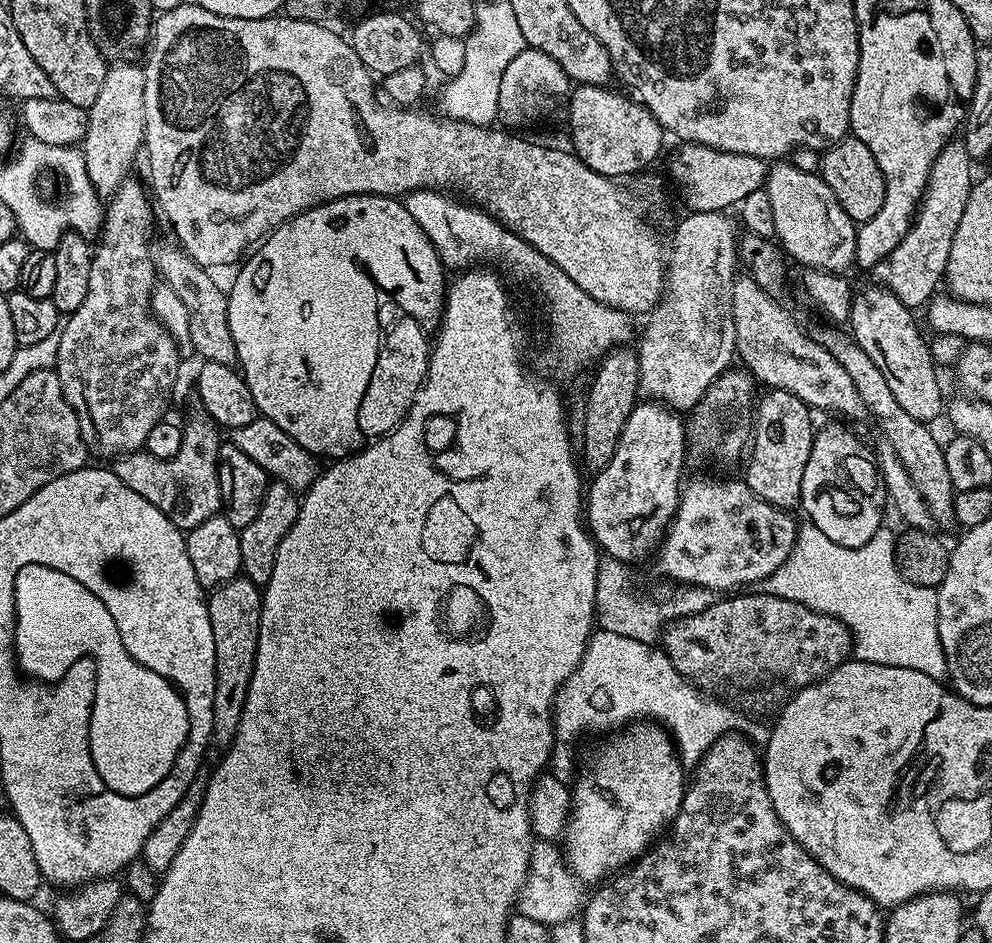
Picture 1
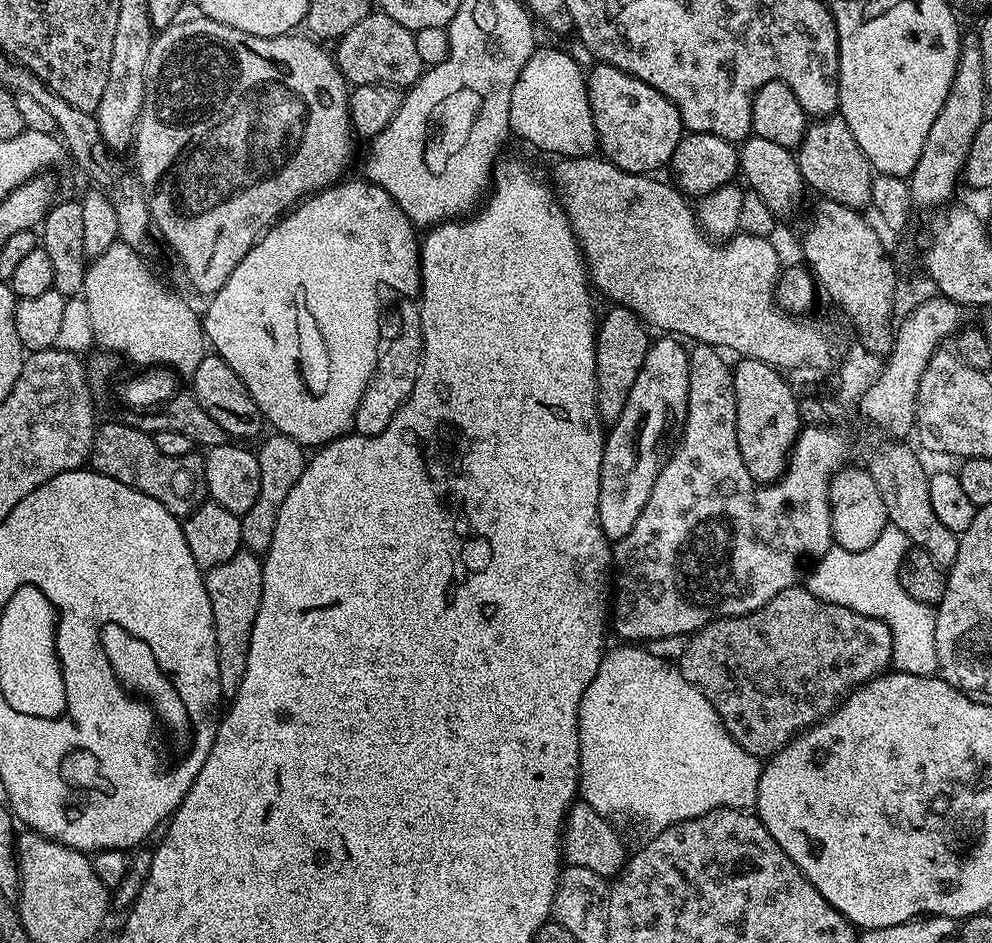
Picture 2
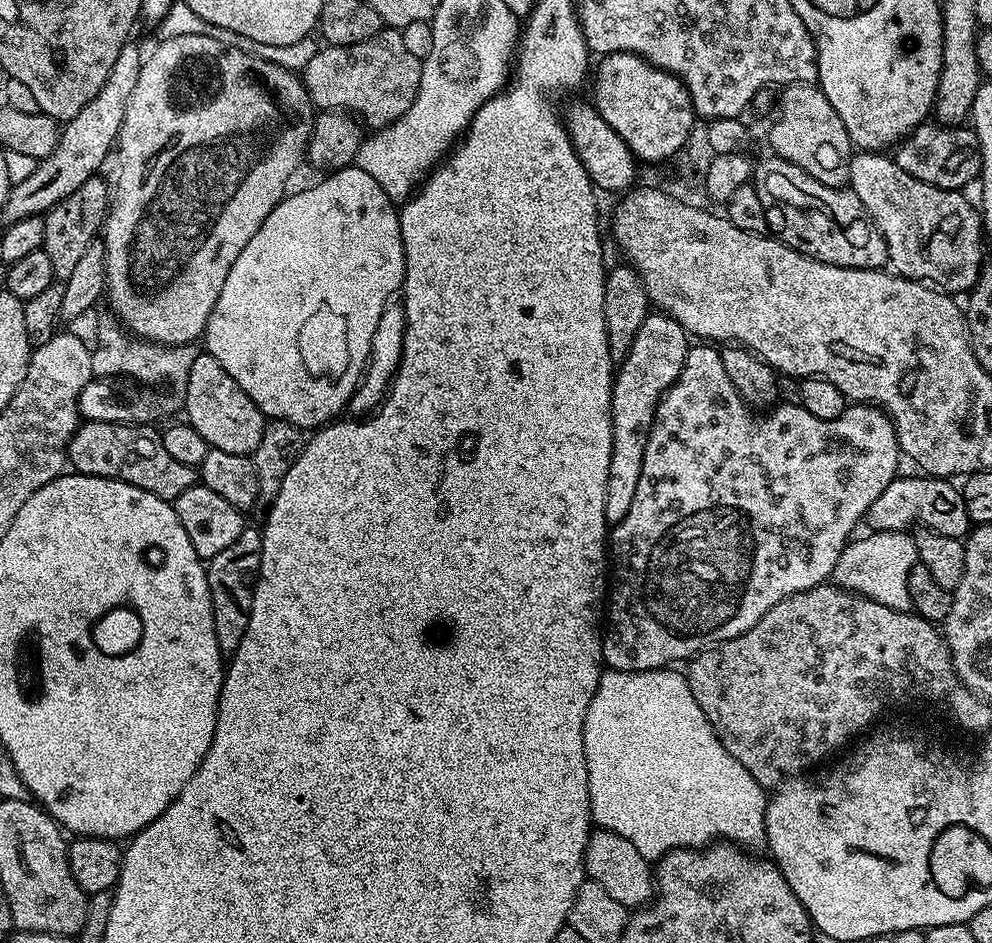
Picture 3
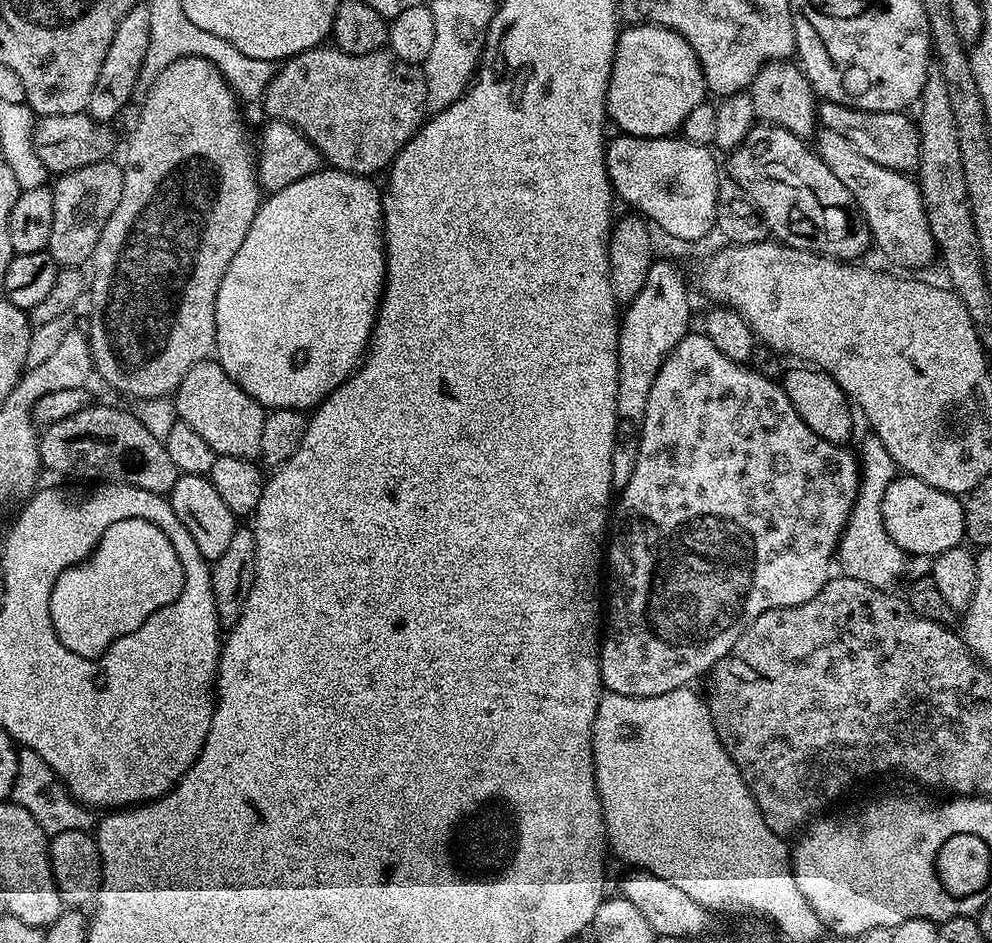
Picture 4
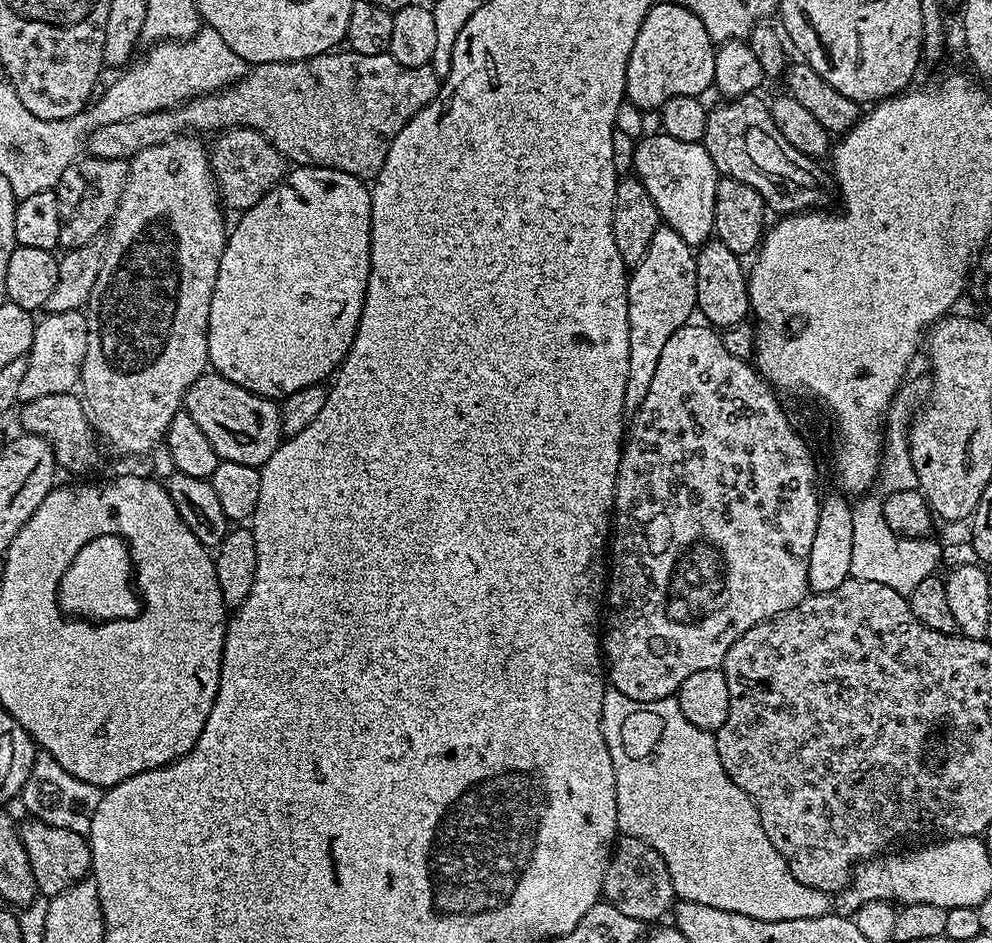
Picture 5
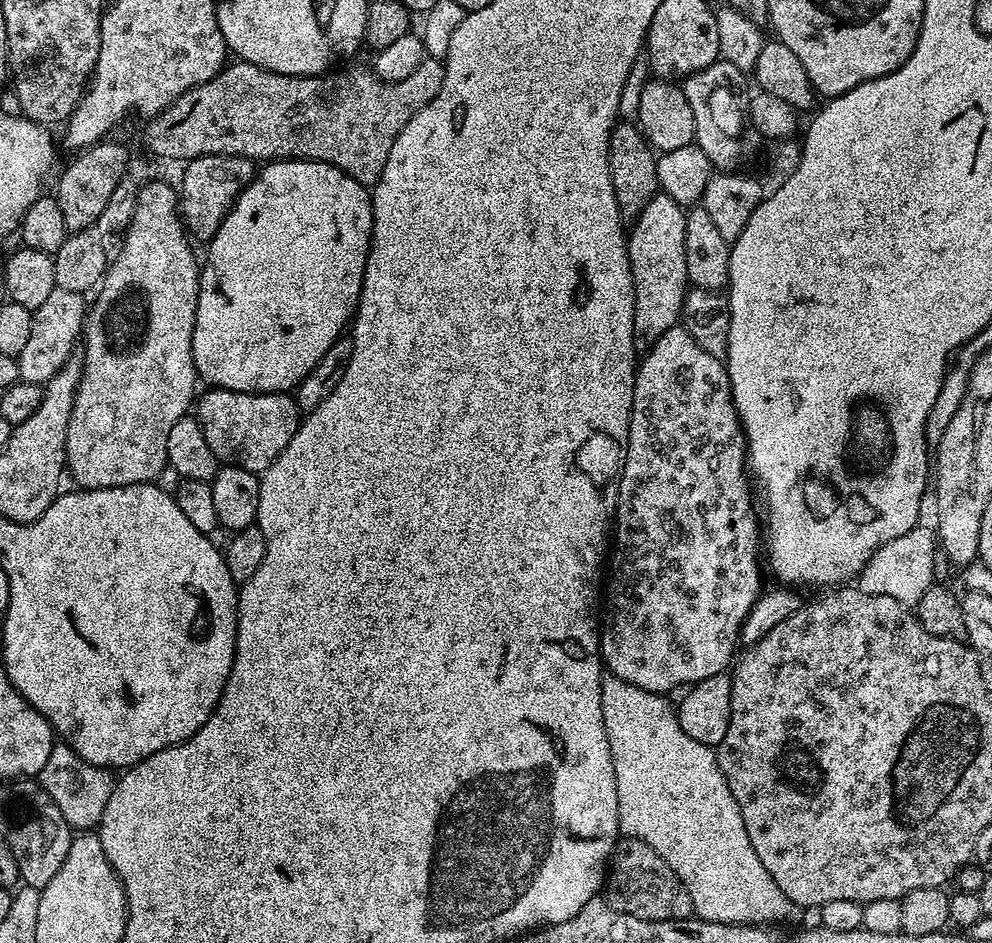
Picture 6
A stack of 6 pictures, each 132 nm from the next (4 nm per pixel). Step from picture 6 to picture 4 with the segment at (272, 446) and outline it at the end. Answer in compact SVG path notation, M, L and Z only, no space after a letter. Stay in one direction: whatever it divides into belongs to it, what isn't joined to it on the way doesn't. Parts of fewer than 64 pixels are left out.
M214 358L198 362L190 366L190 370L186 370L182 382L175 390L174 403L178 419L186 422L186 426L191 426L214 449L217 456L233 456L247 460L259 457L262 446L262 422L266 410L257 400L250 398L246 390L242 390L235 384Z

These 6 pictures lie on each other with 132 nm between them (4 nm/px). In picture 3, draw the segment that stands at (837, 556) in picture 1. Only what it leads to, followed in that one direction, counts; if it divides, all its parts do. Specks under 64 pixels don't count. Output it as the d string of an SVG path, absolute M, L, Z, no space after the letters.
M904 530L869 531L867 535L861 540L853 539L842 550L831 579L850 592L859 592L862 596L869 596L874 602L882 602L882 606L890 606L899 612L911 612L912 599L908 589L908 575L918 562L915 539Z

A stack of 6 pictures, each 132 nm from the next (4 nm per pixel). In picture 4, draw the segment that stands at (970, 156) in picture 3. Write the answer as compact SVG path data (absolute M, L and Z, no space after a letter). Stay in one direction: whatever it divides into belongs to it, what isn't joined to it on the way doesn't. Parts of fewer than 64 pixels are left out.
M820 100L818 120L826 130L834 130L834 134L851 142L862 158L870 158L870 162L878 166L908 174L911 168L913 171L920 163L920 130L913 117L911 120L904 112L871 112Z

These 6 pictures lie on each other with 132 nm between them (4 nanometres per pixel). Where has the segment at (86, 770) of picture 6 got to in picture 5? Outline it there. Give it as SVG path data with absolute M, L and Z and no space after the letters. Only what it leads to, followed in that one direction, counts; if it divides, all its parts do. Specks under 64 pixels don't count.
M40 750L34 758L34 766L30 766L30 778L26 778L18 800L24 803L31 819L58 826L62 830L74 830L79 836L87 837L90 822L94 822L94 810L98 810L98 802L102 802L103 797L101 788L82 782L82 778L74 778L70 770L62 770L62 766L54 762L50 753Z

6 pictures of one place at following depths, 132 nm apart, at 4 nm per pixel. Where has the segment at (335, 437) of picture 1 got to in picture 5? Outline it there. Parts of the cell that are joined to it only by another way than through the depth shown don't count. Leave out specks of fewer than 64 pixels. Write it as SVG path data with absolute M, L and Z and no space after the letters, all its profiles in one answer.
M296 166L285 175L279 184L275 184L266 195L253 208L248 208L239 217L240 220L236 225L231 225L228 233L228 240L224 243L222 250L222 262L218 266L218 278L214 286L214 298L210 302L210 322L208 323L208 363L211 371L217 372L222 378L226 378L230 382L234 382L238 386L242 386L246 390L250 390L259 396L265 396L267 400L277 402L283 401L285 396L294 394L294 390L306 390L306 386L314 386L315 384L324 384L335 373L336 369L346 358L346 354L350 350L350 346L354 342L354 334L358 330L358 322L362 314L362 306L366 298L366 286L368 285L368 275L370 274L370 230L372 229L372 193L369 185L363 180L354 178L350 174L346 174L342 170L330 170L329 168L310 168L307 166Z

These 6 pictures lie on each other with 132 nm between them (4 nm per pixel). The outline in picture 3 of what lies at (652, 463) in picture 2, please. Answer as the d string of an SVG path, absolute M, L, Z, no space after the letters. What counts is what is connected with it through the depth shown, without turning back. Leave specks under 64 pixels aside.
M656 310L644 319L642 326L638 326L638 334L634 334L634 342L630 346L628 355L619 361L615 369L612 382L612 453L610 474L606 482L606 518L609 525L615 526L622 518L626 518L626 510L630 510L630 502L634 502L634 490L638 490L638 478L642 474L642 458L646 454L646 442L654 422L656 407L660 405L662 397L668 393L668 387L678 378L686 362L689 347L690 336L683 326L674 318Z

